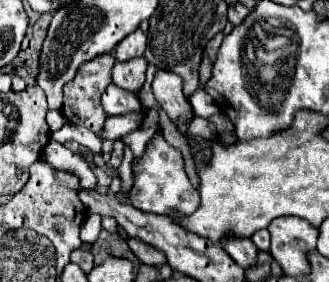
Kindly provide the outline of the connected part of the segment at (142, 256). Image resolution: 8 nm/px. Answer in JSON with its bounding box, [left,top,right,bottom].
[127,238,165,266]

